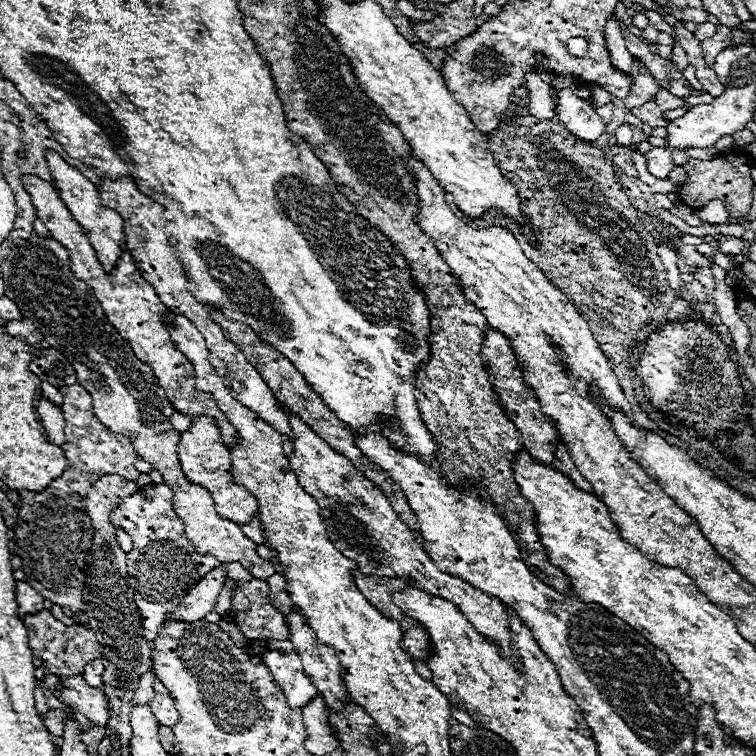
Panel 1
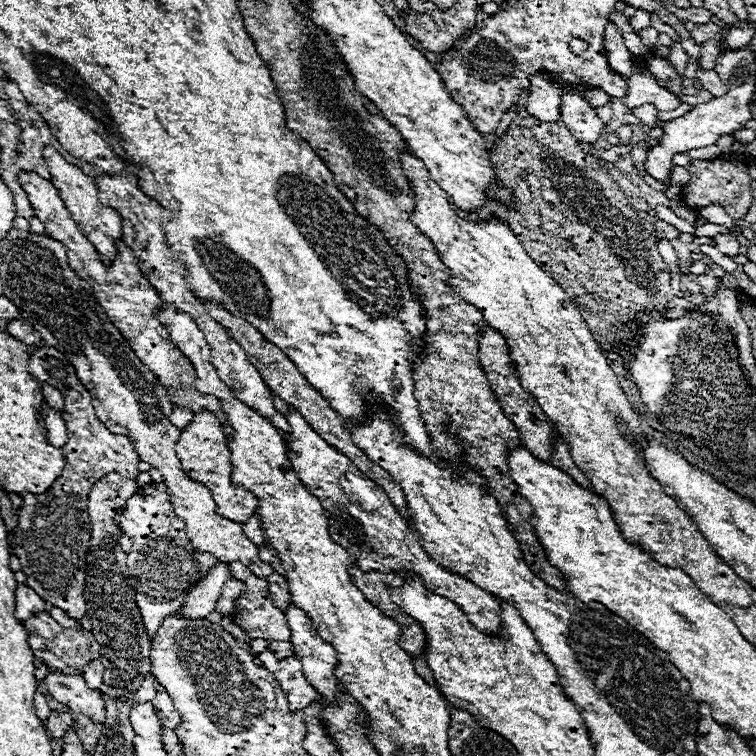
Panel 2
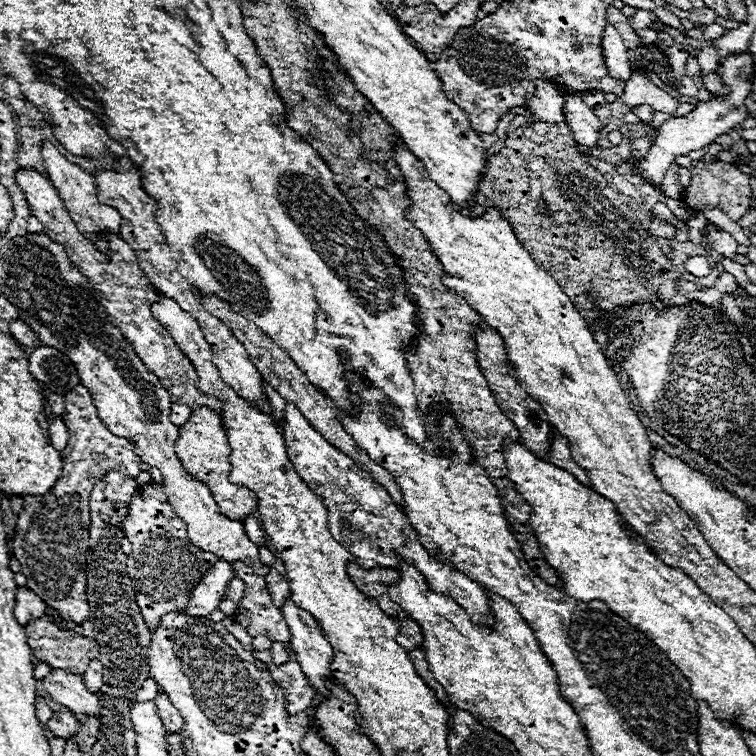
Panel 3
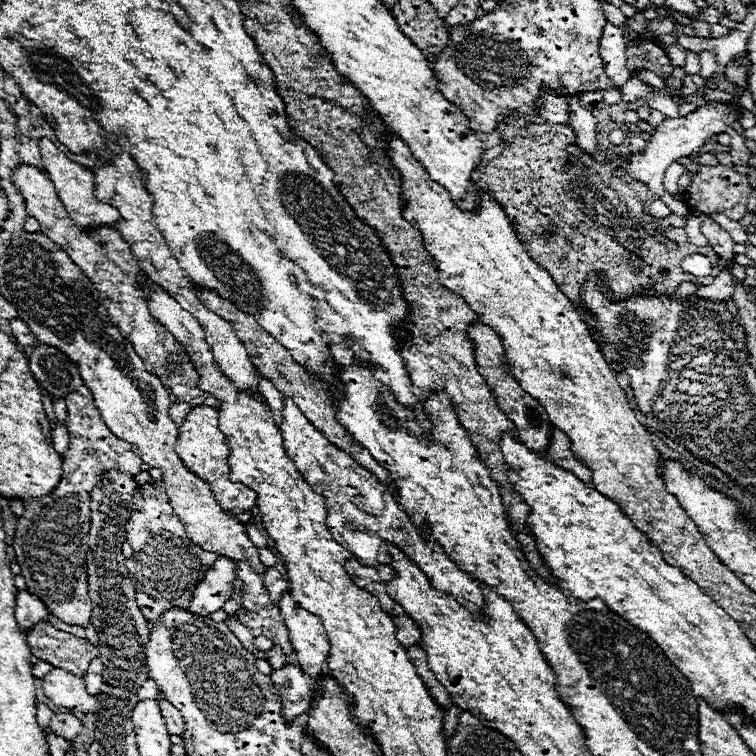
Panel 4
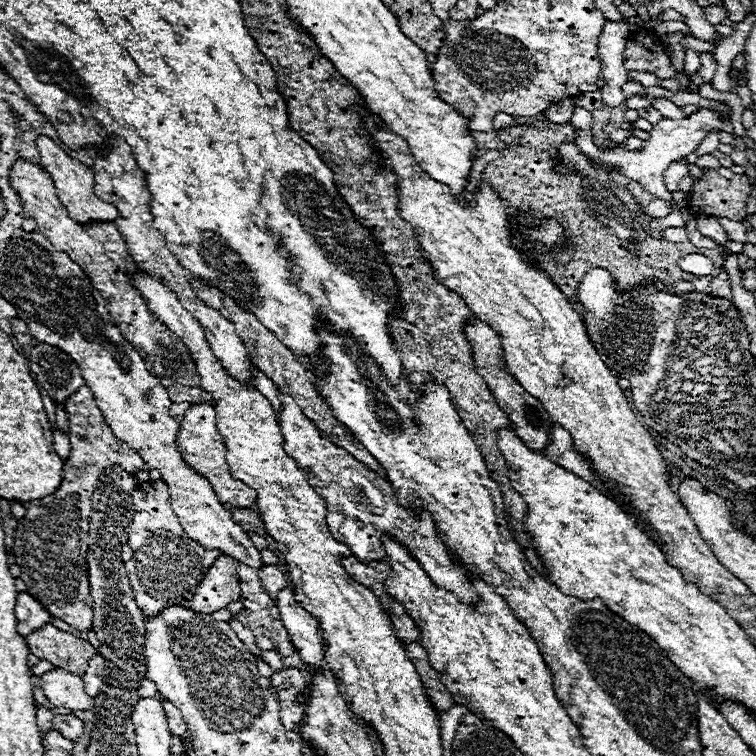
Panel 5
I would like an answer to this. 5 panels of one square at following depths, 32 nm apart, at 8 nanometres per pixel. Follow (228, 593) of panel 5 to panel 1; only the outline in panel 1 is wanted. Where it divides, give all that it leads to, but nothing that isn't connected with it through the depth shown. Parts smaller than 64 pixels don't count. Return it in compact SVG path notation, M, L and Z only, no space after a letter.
M220 564L218 568L210 570L206 578L202 578L180 602L180 606L168 614L166 618L184 620L184 622L196 622L204 620L208 612L214 610L216 598L220 594L220 588L226 580L226 568Z

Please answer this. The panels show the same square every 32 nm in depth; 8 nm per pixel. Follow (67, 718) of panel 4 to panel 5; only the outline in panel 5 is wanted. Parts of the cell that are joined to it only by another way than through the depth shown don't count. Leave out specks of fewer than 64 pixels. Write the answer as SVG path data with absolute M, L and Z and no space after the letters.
M58 714L52 718L52 728L62 732L62 736L70 738L70 740L76 740L82 732L84 732L84 724L74 716L74 714Z

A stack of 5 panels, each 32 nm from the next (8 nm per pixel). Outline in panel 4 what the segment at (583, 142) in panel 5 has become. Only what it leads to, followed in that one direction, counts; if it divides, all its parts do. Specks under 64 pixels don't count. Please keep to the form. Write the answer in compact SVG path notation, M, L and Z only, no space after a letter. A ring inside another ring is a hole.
M568 96L570 100L570 126L574 128L576 134L576 144L590 156L594 156L596 148L596 138L592 136L594 130L594 116L590 110L578 104L578 96ZM712 102L710 106L700 106L698 110L694 110L692 114L688 114L686 118L666 118L664 122L660 122L652 130L652 136L646 142L646 150L644 152L640 152L640 154L616 154L616 152L610 152L610 154L606 154L606 158L610 162L618 162L628 176L632 176L632 178L640 180L642 184L646 184L658 198L662 198L670 206L670 210L674 214L686 216L688 214L688 206L682 204L682 202L674 202L672 196L664 190L664 184L662 184L664 172L678 158L690 156L692 152L696 152L712 134L724 132L724 128L728 124L732 124L734 120L736 120L736 112L734 112L734 108L730 104Z

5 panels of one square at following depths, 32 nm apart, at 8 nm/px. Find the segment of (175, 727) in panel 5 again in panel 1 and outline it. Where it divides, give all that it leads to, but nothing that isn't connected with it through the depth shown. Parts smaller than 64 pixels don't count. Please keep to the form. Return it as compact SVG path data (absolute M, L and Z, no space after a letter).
M154 680L154 692L156 692L154 700L150 702L152 712L160 720L162 726L170 726L172 728L174 724L180 722L180 716L178 716L178 712L174 708L174 702L172 702L168 690L164 688L164 684L160 680Z

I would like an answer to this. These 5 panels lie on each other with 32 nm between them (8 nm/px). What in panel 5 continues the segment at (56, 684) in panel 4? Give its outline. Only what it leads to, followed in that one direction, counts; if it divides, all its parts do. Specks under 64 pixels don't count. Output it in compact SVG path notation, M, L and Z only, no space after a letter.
M54 668L42 674L38 686L54 706L64 706L70 710L88 710L94 704L94 700L88 698L84 692L82 678L62 668Z

